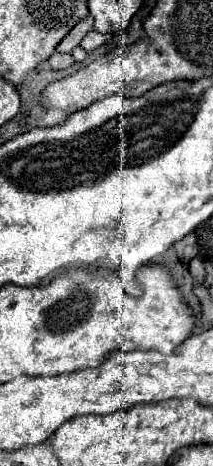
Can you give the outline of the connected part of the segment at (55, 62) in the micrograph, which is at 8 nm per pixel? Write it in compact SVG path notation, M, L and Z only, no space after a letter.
M55 51L55 53L49 57L49 65L51 65L51 69L55 69L55 71L67 69L67 67L71 67L73 63L75 63L75 59L73 59L71 55L65 55L65 53L59 53L59 51Z

